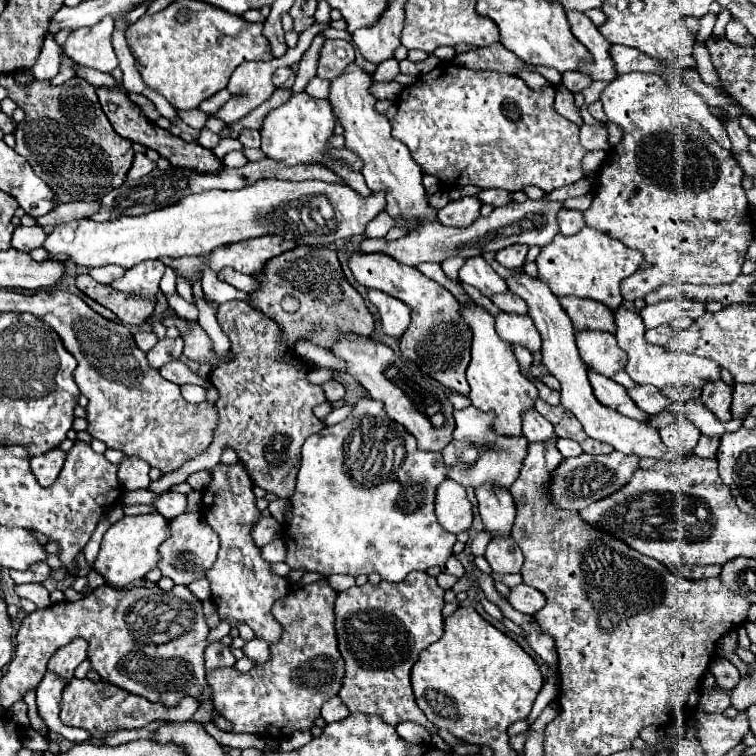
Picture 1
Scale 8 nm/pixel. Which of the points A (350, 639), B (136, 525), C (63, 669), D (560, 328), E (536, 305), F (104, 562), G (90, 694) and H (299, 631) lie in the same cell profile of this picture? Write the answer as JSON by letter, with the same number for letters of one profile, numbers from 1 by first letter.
{"A":1,"B":2,"C":3,"D":4,"E":4,"F":2,"G":5,"H":6}

